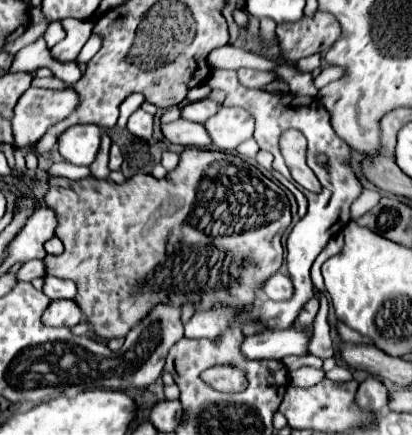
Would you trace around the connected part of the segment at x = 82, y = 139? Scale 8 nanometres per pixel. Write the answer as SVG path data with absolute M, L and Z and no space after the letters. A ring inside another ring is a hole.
M75 125L59 135L59 153L73 165L91 165L99 143L101 129L97 125Z

